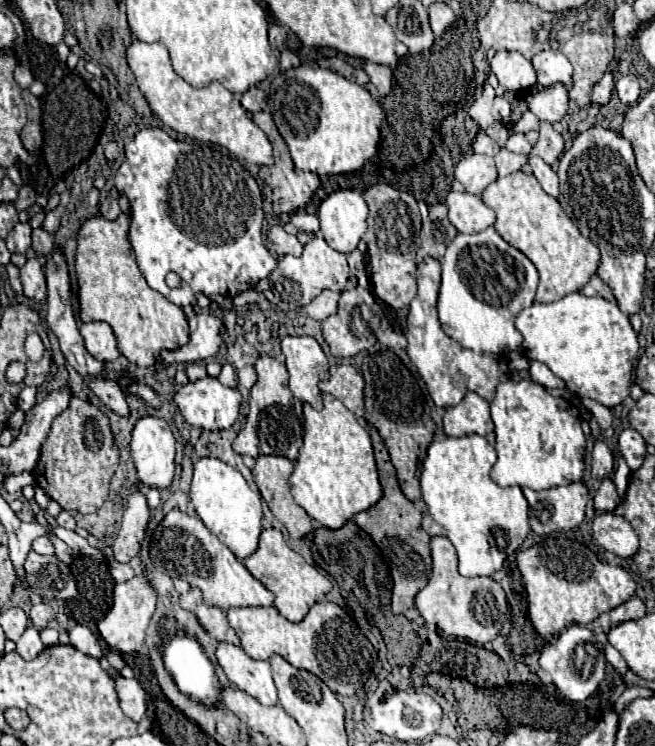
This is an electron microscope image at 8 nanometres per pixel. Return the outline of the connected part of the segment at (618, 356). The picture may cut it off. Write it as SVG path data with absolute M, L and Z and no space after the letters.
M573 292L551 304L533 302L517 316L515 326L523 334L521 352L529 360L549 366L577 396L593 398L607 408L621 404L629 396L639 342L629 318L615 302Z

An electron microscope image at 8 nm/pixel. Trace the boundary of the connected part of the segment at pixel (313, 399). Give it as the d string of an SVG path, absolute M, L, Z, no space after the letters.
M287 336L281 340L281 350L287 358L289 390L299 402L321 410L319 382L327 378L329 360L323 348L311 336Z

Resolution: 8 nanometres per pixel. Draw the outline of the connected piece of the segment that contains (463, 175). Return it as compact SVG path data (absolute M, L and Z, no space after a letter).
M465 154L455 166L455 178L465 186L469 194L483 194L483 190L497 180L497 168L493 156Z

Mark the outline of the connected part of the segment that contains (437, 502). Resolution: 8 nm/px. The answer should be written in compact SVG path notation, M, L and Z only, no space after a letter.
M479 434L435 440L423 462L421 492L427 510L439 522L457 550L461 576L491 576L503 568L505 558L515 552L529 534L529 504L519 486L497 486L489 470L495 464L495 448Z

